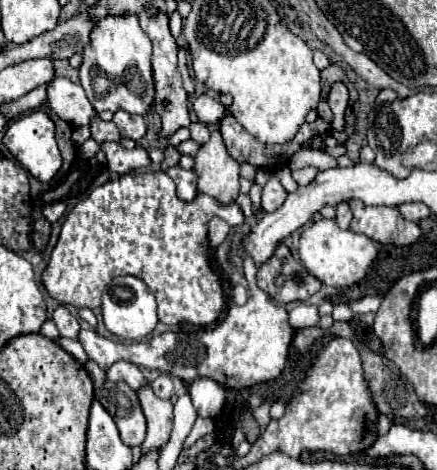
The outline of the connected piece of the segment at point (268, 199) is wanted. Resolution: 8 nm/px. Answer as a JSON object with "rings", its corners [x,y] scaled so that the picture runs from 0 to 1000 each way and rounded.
{"rings":[[[620,370],[616,387],[611,387],[606,400],[602,400],[602,417],[597,417],[597,438],[602,438],[602,447],[606,447],[606,451],[634,447],[634,443],[652,430],[652,421],[657,421],[657,404],[643,396],[638,379],[634,379],[629,370]]]}

